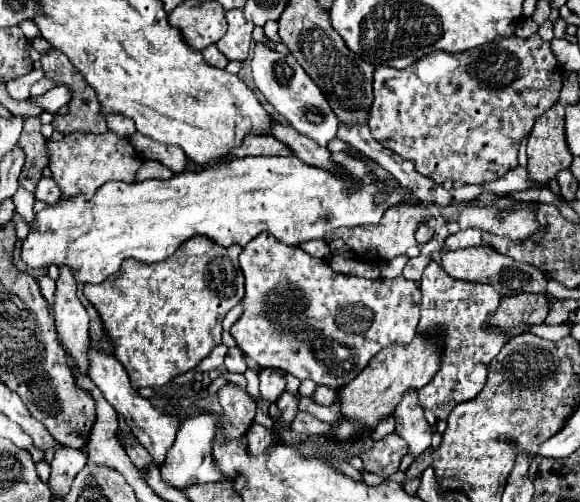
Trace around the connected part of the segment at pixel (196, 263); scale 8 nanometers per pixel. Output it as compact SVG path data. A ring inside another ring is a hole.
M192 237L180 245L168 261L160 261L160 265L144 265L142 261L128 259L116 277L108 277L108 281L100 285L84 285L84 297L96 307L104 333L114 347L114 357L128 371L134 389L170 383L174 377L196 369L200 361L222 343L222 319L244 297L244 275L238 265L240 251L240 245L226 249L210 239Z

